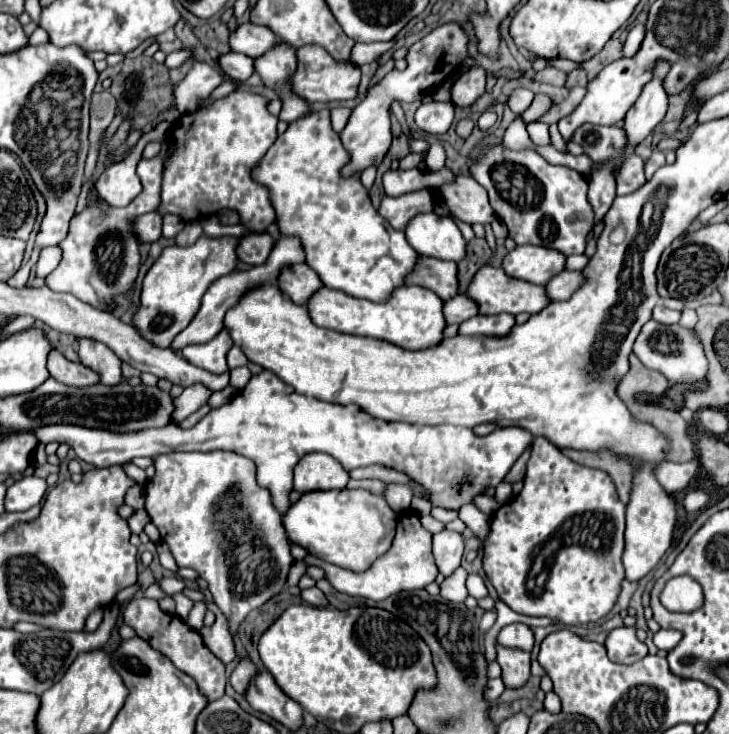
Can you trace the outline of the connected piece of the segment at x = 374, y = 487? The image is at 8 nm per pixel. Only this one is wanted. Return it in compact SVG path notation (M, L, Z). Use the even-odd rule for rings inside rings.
M350 479L348 482L350 488L366 488L372 493L377 495L383 495L386 484L380 480L367 479L367 480L353 480Z

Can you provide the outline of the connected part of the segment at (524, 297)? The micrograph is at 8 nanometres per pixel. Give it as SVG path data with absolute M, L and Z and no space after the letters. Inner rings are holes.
M495 266L481 268L475 274L467 294L479 304L481 314L501 314L501 312L507 312L507 314L513 314L513 316L519 314L519 312L537 314L537 312L541 312L551 302L547 292L545 292L545 286L529 284L525 280L513 280L511 276L507 276L503 272L503 268L495 268Z

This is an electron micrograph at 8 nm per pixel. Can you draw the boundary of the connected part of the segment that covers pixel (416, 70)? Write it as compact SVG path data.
M443 24L435 28L431 34L415 42L407 52L407 70L397 72L391 70L377 86L373 86L367 98L353 110L345 130L339 134L345 150L349 152L349 162L341 168L341 176L355 176L367 170L369 166L379 166L391 148L391 126L389 126L389 104L393 100L399 102L415 102L433 92L455 68L459 68L459 60L467 56L467 34L459 24Z

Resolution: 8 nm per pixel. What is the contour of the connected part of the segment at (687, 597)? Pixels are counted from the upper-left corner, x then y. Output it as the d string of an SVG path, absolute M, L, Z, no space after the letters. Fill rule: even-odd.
M691 576L671 578L661 592L661 604L671 612L691 612L697 610L701 602L701 586Z

